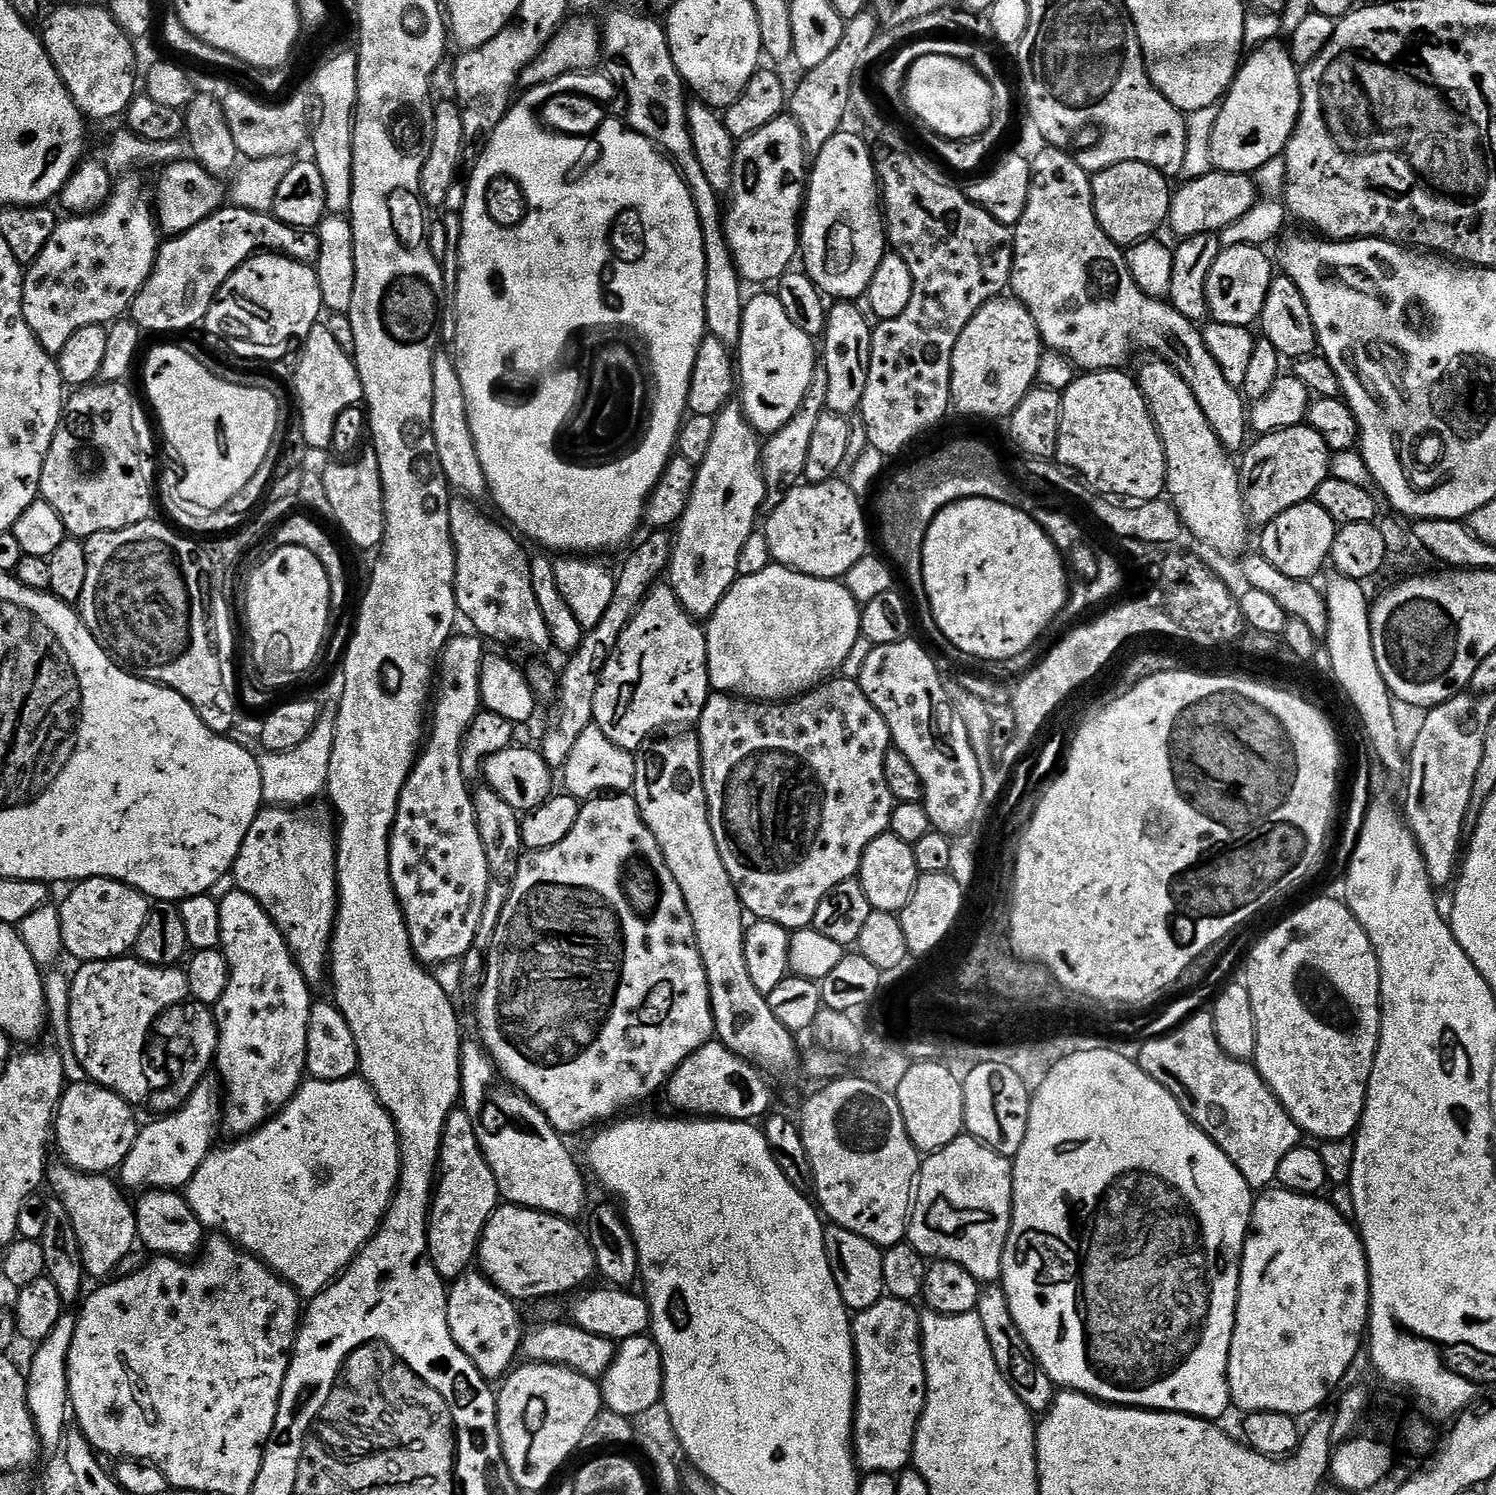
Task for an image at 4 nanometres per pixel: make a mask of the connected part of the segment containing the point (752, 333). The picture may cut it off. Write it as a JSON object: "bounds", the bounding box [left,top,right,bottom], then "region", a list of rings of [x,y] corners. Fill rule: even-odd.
{"bounds":[738,295,818,433],"region":[[[779,295],[756,296],[753,300],[751,297],[745,303],[738,345],[738,396],[748,423],[757,433],[781,432],[800,413],[818,369],[818,348],[812,344],[815,344],[813,337],[808,336],[806,330],[798,330],[798,326],[790,322],[790,314],[786,314]]]}

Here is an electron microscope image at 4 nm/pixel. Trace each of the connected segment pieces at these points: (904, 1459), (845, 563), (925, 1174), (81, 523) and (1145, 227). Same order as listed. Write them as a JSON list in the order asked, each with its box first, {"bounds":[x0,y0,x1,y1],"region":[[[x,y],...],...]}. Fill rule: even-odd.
[{"bounds":[852,1298,928,1474],"region":[[[885,1298],[879,1300],[874,1306],[870,1306],[864,1312],[855,1313],[852,1322],[852,1340],[856,1344],[856,1422],[854,1425],[854,1455],[859,1467],[865,1473],[887,1472],[899,1474],[912,1464],[912,1447],[916,1441],[916,1423],[920,1421],[920,1415],[924,1409],[924,1403],[928,1397],[928,1383],[924,1373],[924,1349],[922,1347],[922,1335],[920,1332],[921,1313],[916,1312],[917,1305],[906,1300],[894,1300]]]},{"bounds":[762,478,869,580],"region":[[[833,478],[824,484],[801,483],[791,488],[778,507],[767,514],[768,525],[762,528],[768,542],[769,557],[785,568],[793,568],[819,580],[840,580],[869,551],[868,524],[864,521],[861,497],[843,479]]]},{"bounds":[907,1134,1012,1282],"region":[[[961,1134],[950,1146],[923,1157],[918,1183],[914,1189],[912,1219],[908,1225],[907,1243],[932,1260],[949,1260],[960,1264],[981,1282],[1000,1280],[1004,1248],[1012,1225],[1012,1165],[1007,1156],[998,1154],[973,1136]]]},{"bounds":[40,383,156,538],"region":[[[93,383],[79,390],[73,391],[67,397],[64,413],[60,416],[60,425],[54,434],[54,442],[50,442],[50,450],[46,453],[46,462],[42,466],[42,478],[40,479],[40,496],[47,504],[54,506],[64,523],[65,533],[72,538],[87,538],[103,532],[117,532],[123,528],[129,528],[135,524],[141,524],[149,519],[152,512],[152,483],[156,480],[156,464],[152,461],[152,452],[144,448],[144,440],[140,437],[140,404],[136,401],[134,393],[128,389],[127,383],[101,384]]]},{"bounds":[1092,162,1174,246],"region":[[[1118,162],[1118,166],[1095,173],[1092,176],[1092,201],[1094,214],[1104,233],[1121,246],[1131,246],[1155,237],[1152,235],[1168,224],[1172,209],[1174,188],[1168,184],[1171,184],[1169,177],[1154,166],[1146,166],[1146,162]]]}]

